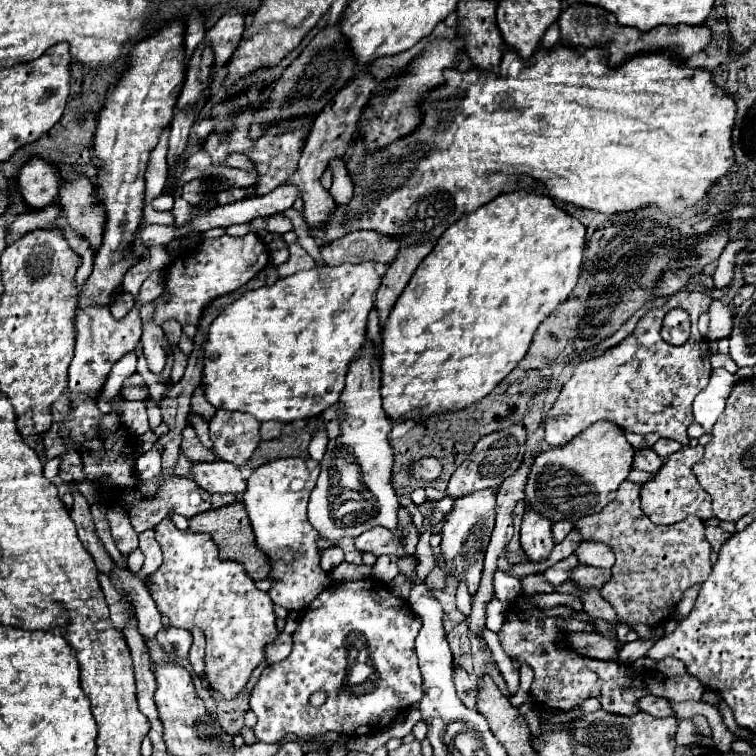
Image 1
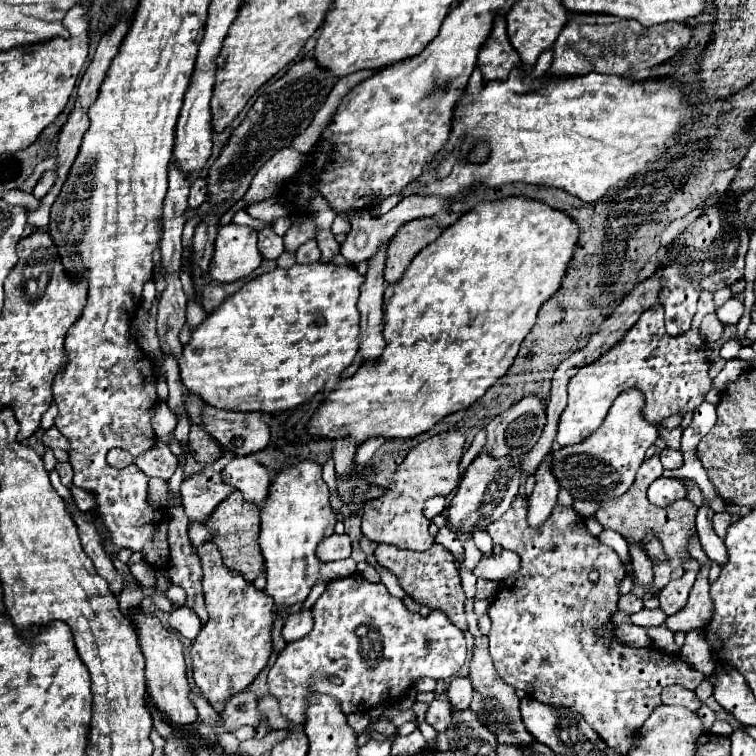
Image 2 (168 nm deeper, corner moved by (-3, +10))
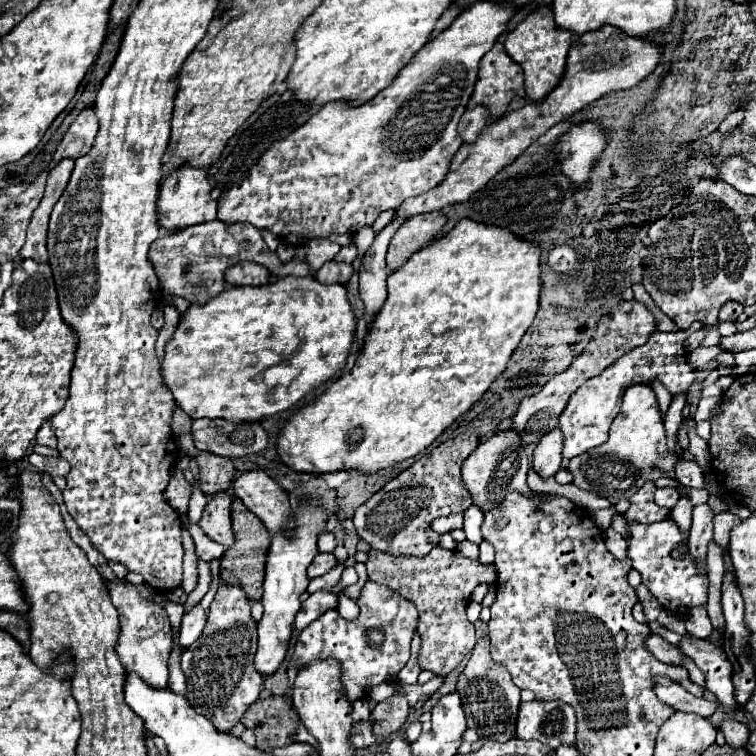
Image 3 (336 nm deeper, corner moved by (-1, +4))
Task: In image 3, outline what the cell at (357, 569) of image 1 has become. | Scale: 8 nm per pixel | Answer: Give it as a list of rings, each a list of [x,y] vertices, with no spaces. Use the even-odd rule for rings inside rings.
[[[435,547],[425,557],[395,557],[383,551],[369,551],[367,575],[371,581],[387,585],[397,591],[401,597],[409,599],[419,611],[419,633],[421,633],[421,651],[419,665],[421,669],[433,671],[441,677],[449,675],[461,659],[475,647],[475,625],[469,623],[465,609],[469,597],[477,585],[495,585],[497,569],[495,565],[483,565],[471,561],[457,551]]]

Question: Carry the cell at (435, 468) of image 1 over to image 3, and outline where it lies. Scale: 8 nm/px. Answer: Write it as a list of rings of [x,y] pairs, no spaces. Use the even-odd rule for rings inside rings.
[[[475,431],[457,435],[437,445],[429,455],[423,455],[409,469],[391,479],[367,503],[355,509],[353,523],[359,537],[373,549],[389,555],[427,555],[439,541],[439,533],[429,527],[433,517],[465,511],[473,503],[461,483],[461,465],[477,445],[479,435]]]

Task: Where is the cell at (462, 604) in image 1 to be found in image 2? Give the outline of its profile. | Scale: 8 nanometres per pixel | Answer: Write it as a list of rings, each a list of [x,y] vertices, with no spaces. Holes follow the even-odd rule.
[[[467,539],[463,543],[463,549],[465,549],[465,565],[467,565],[467,569],[473,569],[479,563],[479,559],[483,557],[483,553],[475,547],[473,539]]]

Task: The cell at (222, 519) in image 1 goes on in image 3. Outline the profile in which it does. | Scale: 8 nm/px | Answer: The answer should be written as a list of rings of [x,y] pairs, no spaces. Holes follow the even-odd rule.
[[[237,497],[233,499],[233,505],[231,505],[231,521],[233,521],[235,543],[219,559],[221,561],[221,579],[231,583],[231,585],[243,587],[243,591],[247,593],[249,599],[261,599],[263,577],[265,577],[265,555],[267,555],[267,549],[269,549],[271,535],[269,535],[267,527]]]

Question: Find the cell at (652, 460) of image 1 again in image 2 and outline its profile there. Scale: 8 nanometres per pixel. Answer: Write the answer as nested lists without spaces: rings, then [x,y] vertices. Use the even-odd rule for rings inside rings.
[[[665,449],[661,453],[661,461],[663,461],[665,469],[679,469],[679,467],[683,467],[683,453],[673,451],[673,449]]]

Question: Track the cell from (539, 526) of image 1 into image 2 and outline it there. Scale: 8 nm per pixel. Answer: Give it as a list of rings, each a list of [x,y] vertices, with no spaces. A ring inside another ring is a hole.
[[[553,451],[549,455],[545,455],[545,459],[541,461],[541,465],[535,471],[535,489],[529,495],[529,523],[531,527],[543,525],[543,521],[549,517],[551,509],[557,503],[557,491],[559,491],[559,483],[553,475]]]

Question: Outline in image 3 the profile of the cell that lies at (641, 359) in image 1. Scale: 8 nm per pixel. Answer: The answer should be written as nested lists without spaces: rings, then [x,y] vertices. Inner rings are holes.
[[[701,321],[693,323],[689,329],[683,329],[683,331],[671,331],[671,333],[653,331],[653,335],[649,335],[645,345],[635,347],[633,351],[629,351],[627,355],[617,359],[617,363],[611,363],[609,367],[605,367],[605,371],[601,375],[587,379],[571,395],[567,407],[563,409],[563,413],[559,417],[559,429],[563,433],[563,457],[571,459],[571,457],[581,455],[581,453],[589,451],[591,447],[597,447],[607,441],[609,427],[611,427],[615,415],[619,413],[621,397],[627,387],[651,385],[653,381],[659,381],[673,397],[679,393],[687,393],[695,381],[695,369],[689,365],[687,349],[683,345],[685,345],[685,339],[697,329],[703,329]]]

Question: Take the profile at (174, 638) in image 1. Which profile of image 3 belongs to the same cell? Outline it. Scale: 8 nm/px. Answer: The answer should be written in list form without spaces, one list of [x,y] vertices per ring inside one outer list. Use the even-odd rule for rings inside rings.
[[[195,605],[189,613],[183,615],[181,627],[179,627],[179,643],[183,647],[189,647],[195,639],[199,639],[201,631],[205,627],[205,611],[201,605]]]

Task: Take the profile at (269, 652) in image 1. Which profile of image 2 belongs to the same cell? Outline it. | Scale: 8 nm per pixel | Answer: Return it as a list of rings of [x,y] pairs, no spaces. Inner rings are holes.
[[[301,609],[297,613],[291,613],[285,617],[285,625],[283,625],[283,639],[287,643],[307,635],[313,627],[313,615],[311,615],[311,609]]]

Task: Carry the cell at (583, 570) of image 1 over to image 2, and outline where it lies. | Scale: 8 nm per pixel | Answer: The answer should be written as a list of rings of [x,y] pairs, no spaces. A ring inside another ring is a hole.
[[[515,495],[511,507],[507,509],[507,513],[499,519],[499,521],[493,521],[489,527],[487,527],[487,533],[491,535],[491,539],[495,543],[499,543],[503,549],[509,549],[509,551],[515,551],[519,557],[521,557],[521,569],[517,573],[513,573],[511,577],[507,577],[503,583],[499,583],[499,589],[491,601],[491,607],[489,607],[489,617],[491,617],[491,631],[489,631],[489,651],[491,651],[491,657],[493,657],[493,663],[495,663],[495,669],[497,673],[503,677],[503,681],[511,683],[515,689],[523,689],[529,697],[541,701],[541,703],[555,703],[555,705],[563,705],[563,707],[569,707],[569,709],[575,709],[583,715],[583,719],[593,727],[595,733],[599,733],[599,737],[619,755],[627,755],[631,751],[631,745],[635,745],[635,737],[639,735],[639,729],[643,727],[643,721],[653,713],[653,709],[657,705],[661,705],[661,691],[663,687],[667,685],[681,685],[685,689],[697,689],[699,683],[705,679],[703,673],[695,671],[691,665],[687,665],[679,655],[669,655],[665,651],[655,651],[655,649],[631,649],[623,643],[619,643],[615,639],[615,625],[611,623],[611,615],[617,613],[617,601],[619,601],[619,583],[621,579],[625,577],[625,567],[621,565],[617,553],[603,545],[597,537],[593,537],[587,527],[585,527],[585,521],[583,517],[573,509],[573,507],[563,507],[563,505],[555,505],[551,515],[547,517],[547,521],[539,527],[539,529],[533,529],[529,523],[527,523],[527,509],[529,509],[529,503],[527,503],[527,495]]]

